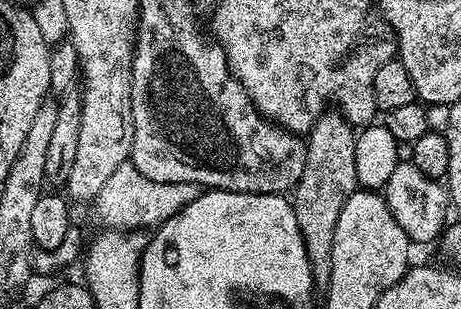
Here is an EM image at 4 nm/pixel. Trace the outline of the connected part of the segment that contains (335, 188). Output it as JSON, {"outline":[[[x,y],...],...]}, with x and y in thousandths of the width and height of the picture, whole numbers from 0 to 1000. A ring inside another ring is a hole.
{"outline":[[[720,350],[696,369],[664,437],[664,540],[633,615],[633,680],[655,751],[666,838],[672,841],[679,922],[694,945],[709,942],[714,926],[722,867],[725,748],[742,660],[779,605],[770,534],[777,492],[772,434],[774,424],[746,385],[735,353]]]}

